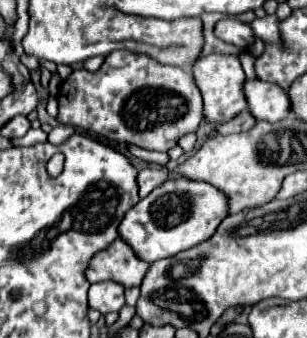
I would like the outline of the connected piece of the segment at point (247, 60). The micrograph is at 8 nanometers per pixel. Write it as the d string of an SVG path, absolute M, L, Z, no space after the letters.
M241 53L239 54L239 59L241 61L241 65L243 67L244 73L247 79L253 79L256 77L254 62L255 57L250 53Z

